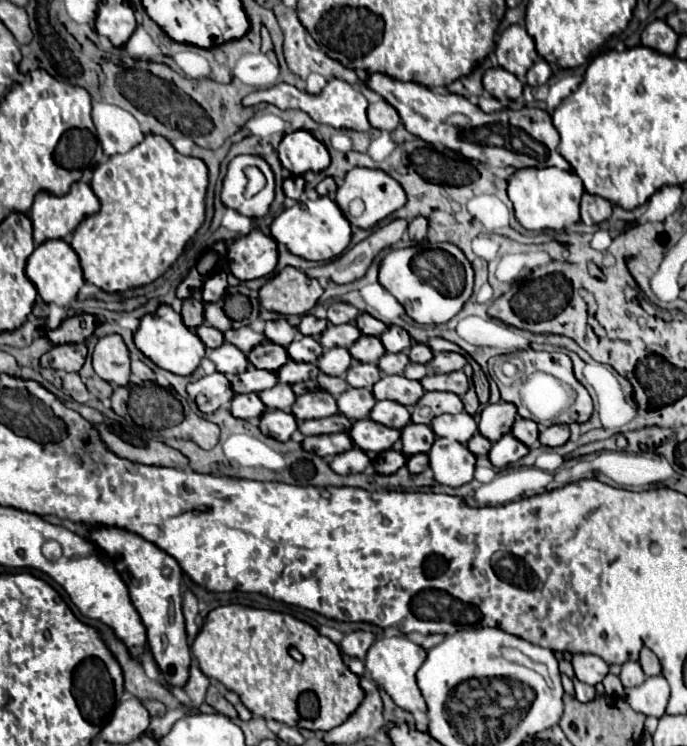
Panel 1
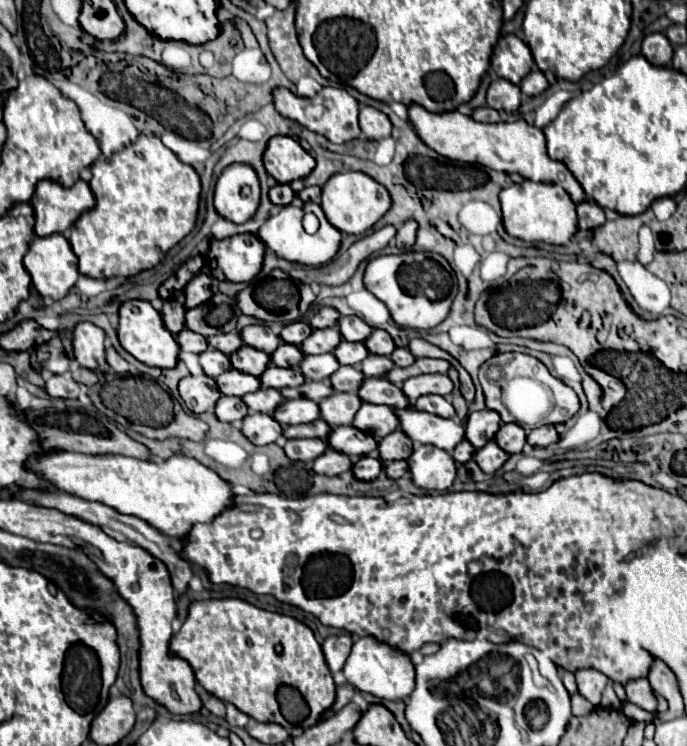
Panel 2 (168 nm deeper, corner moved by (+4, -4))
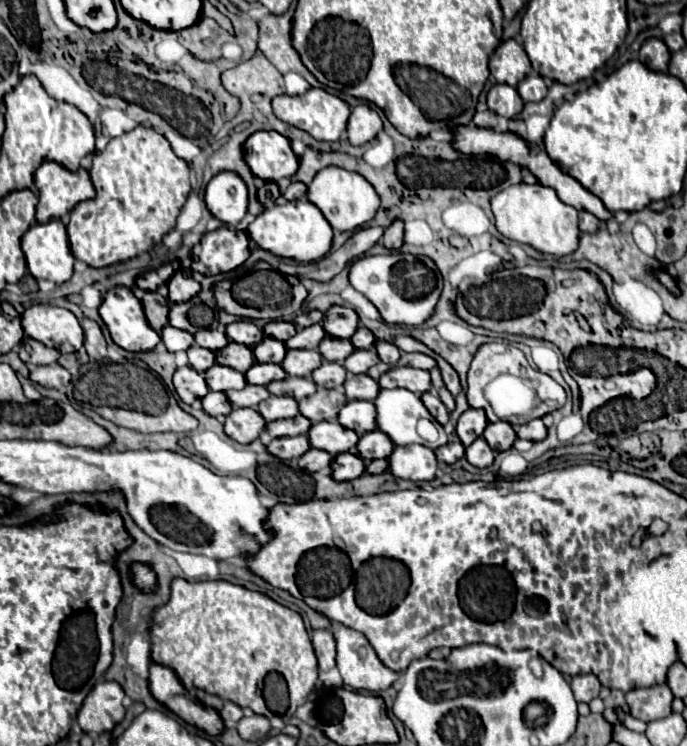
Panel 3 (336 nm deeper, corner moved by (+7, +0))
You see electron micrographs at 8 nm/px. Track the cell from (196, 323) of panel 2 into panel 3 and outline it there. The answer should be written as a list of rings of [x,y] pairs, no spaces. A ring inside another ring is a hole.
[[[182,302],[182,304],[170,304],[170,312],[168,312],[168,324],[178,328],[178,330],[186,330],[190,334],[194,334],[198,328],[192,326],[186,318],[186,312],[188,312],[190,304],[188,302]]]

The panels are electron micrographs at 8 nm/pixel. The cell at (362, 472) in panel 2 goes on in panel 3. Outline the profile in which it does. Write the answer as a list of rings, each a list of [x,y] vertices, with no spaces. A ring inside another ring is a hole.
[[[344,452],[332,460],[332,478],[342,482],[342,480],[354,480],[364,472],[364,462],[360,456]]]

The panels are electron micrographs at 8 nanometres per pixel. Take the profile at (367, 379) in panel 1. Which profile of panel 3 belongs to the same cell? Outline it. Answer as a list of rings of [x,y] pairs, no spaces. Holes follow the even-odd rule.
[[[322,360],[322,364],[312,372],[312,378],[318,386],[324,386],[324,388],[340,388],[346,380],[346,370],[344,366],[336,364],[336,362],[328,362],[328,360]]]

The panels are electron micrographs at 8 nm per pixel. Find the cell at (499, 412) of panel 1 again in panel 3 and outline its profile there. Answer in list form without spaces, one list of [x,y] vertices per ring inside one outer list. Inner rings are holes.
[[[468,408],[468,410],[458,418],[456,434],[458,434],[458,438],[460,438],[460,442],[462,442],[464,446],[470,446],[478,436],[482,436],[486,424],[488,424],[488,420],[486,420],[484,410]]]

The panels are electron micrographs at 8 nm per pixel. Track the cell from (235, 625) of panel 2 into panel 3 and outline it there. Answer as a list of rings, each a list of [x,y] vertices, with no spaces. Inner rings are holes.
[[[174,578],[170,600],[154,608],[150,616],[148,638],[150,660],[172,668],[186,690],[206,690],[268,718],[272,718],[272,712],[284,716],[288,706],[292,716],[294,710],[310,698],[318,682],[314,648],[300,614],[262,592],[226,580],[188,582],[184,578]],[[266,674],[268,686],[264,698],[272,712],[264,706],[262,698],[262,680]]]

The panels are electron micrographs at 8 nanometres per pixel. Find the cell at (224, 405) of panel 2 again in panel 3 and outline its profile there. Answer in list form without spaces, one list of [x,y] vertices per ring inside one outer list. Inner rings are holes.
[[[208,392],[202,398],[202,408],[204,408],[206,414],[210,414],[214,418],[224,418],[232,410],[232,406],[230,406],[230,402],[228,402],[224,392]]]

